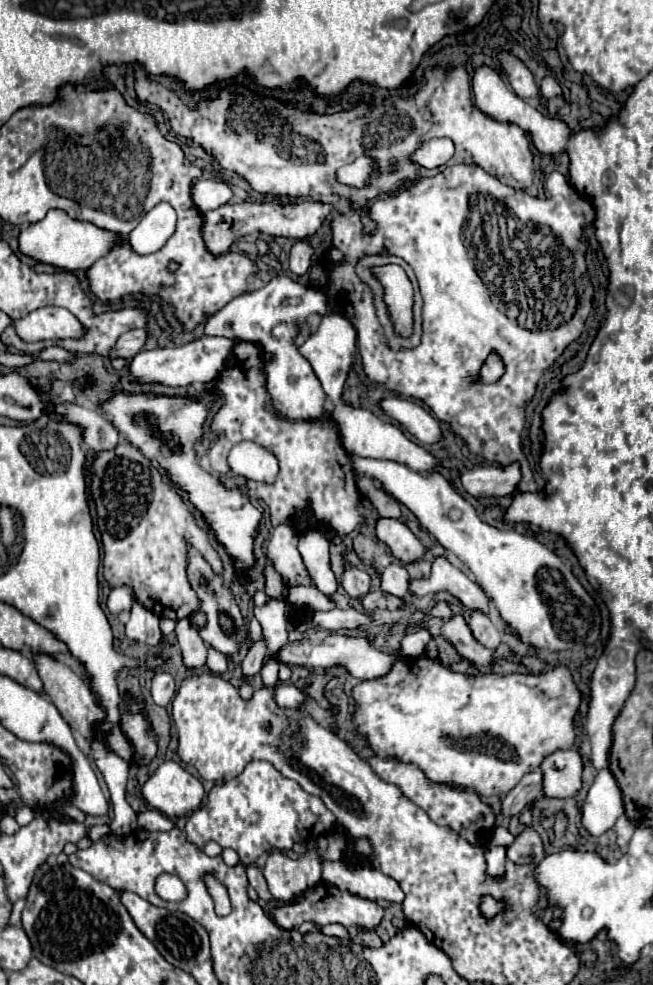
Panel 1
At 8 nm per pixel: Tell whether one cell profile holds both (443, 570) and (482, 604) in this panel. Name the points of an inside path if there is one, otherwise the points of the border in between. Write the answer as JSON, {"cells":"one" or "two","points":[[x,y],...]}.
{"cells":"one","points":[[466,582]]}

